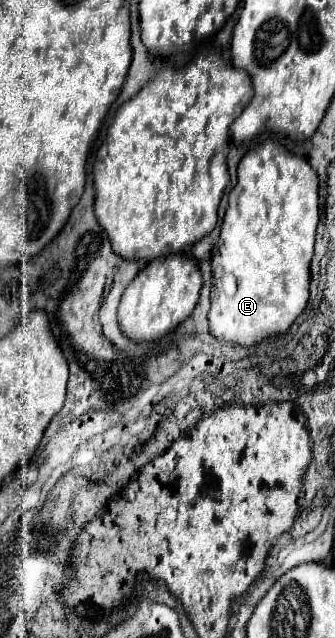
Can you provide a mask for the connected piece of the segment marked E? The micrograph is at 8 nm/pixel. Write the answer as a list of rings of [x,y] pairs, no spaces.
[[[272,139],[242,157],[238,165],[238,183],[228,195],[228,209],[212,255],[212,307],[208,321],[210,333],[216,339],[250,347],[290,329],[308,303],[310,259],[314,255],[318,219],[318,175],[304,157],[290,153]]]

